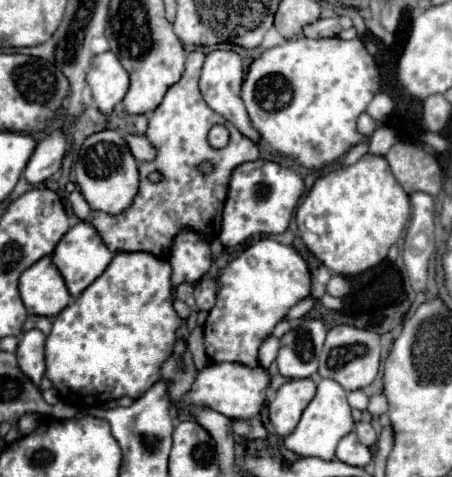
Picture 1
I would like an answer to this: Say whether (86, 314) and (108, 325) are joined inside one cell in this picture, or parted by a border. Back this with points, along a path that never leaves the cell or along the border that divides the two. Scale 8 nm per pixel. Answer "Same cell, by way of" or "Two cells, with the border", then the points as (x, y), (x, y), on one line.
Same cell, by way of (89, 315)

